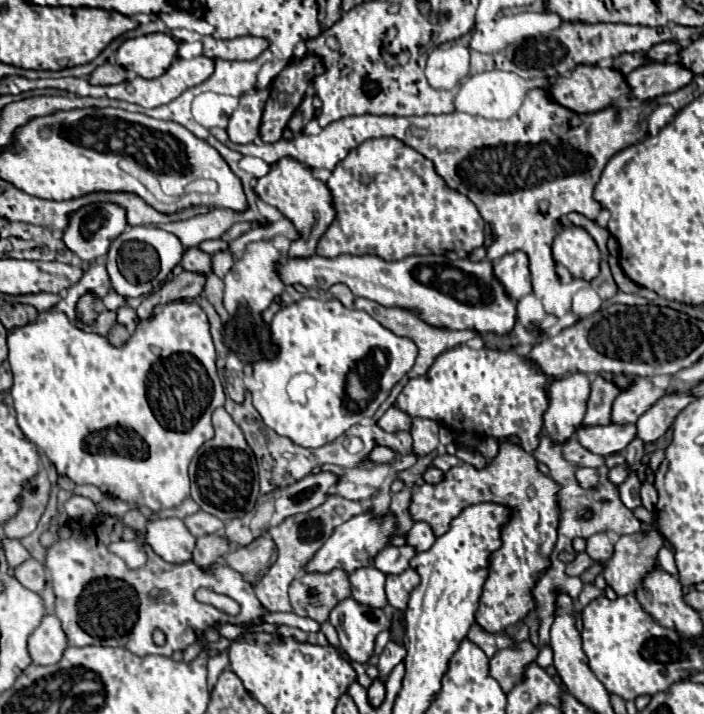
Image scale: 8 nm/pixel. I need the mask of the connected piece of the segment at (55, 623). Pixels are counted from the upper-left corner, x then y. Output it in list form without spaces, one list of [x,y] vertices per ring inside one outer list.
[[[44,615],[42,623],[36,627],[36,631],[30,635],[28,641],[32,663],[36,665],[58,663],[66,647],[68,647],[68,639],[64,635],[60,619],[56,619],[54,615]]]

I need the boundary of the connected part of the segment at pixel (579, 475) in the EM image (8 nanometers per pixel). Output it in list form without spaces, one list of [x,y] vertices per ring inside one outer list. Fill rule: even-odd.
[[[580,467],[576,471],[576,479],[584,489],[594,489],[598,487],[598,471],[596,469],[588,469],[588,467]]]

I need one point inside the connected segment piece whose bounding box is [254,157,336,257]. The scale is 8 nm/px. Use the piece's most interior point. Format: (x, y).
(289, 185)

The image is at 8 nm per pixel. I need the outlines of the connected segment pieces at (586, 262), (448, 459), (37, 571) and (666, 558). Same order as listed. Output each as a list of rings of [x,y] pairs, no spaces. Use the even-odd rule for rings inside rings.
[[[562,227],[552,243],[552,253],[578,279],[592,281],[600,273],[598,245],[584,227]]]
[[[448,453],[438,455],[438,457],[434,459],[434,467],[442,469],[442,471],[448,471],[448,469],[452,469],[452,467],[458,465],[458,463],[460,463],[460,459],[456,459],[456,455],[448,455]]]
[[[26,559],[24,563],[20,563],[18,567],[14,567],[14,577],[28,589],[40,593],[44,589],[46,583],[46,569],[42,563],[38,563],[36,559]]]
[[[663,546],[658,552],[658,563],[666,572],[677,576],[678,570],[676,569],[674,555],[673,553],[665,546]]]

